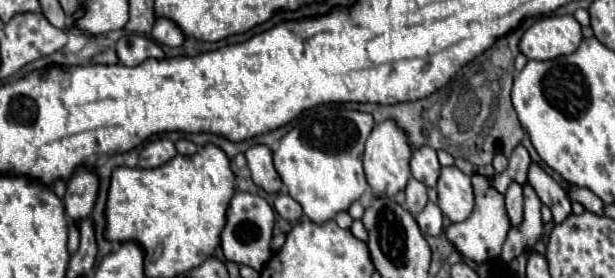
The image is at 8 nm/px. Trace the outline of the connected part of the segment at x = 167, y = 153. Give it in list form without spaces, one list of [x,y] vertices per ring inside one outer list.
[[[167,138],[153,140],[143,146],[143,150],[139,154],[139,166],[141,168],[157,168],[157,166],[169,162],[173,156],[177,156],[177,150],[171,140],[167,140]]]

